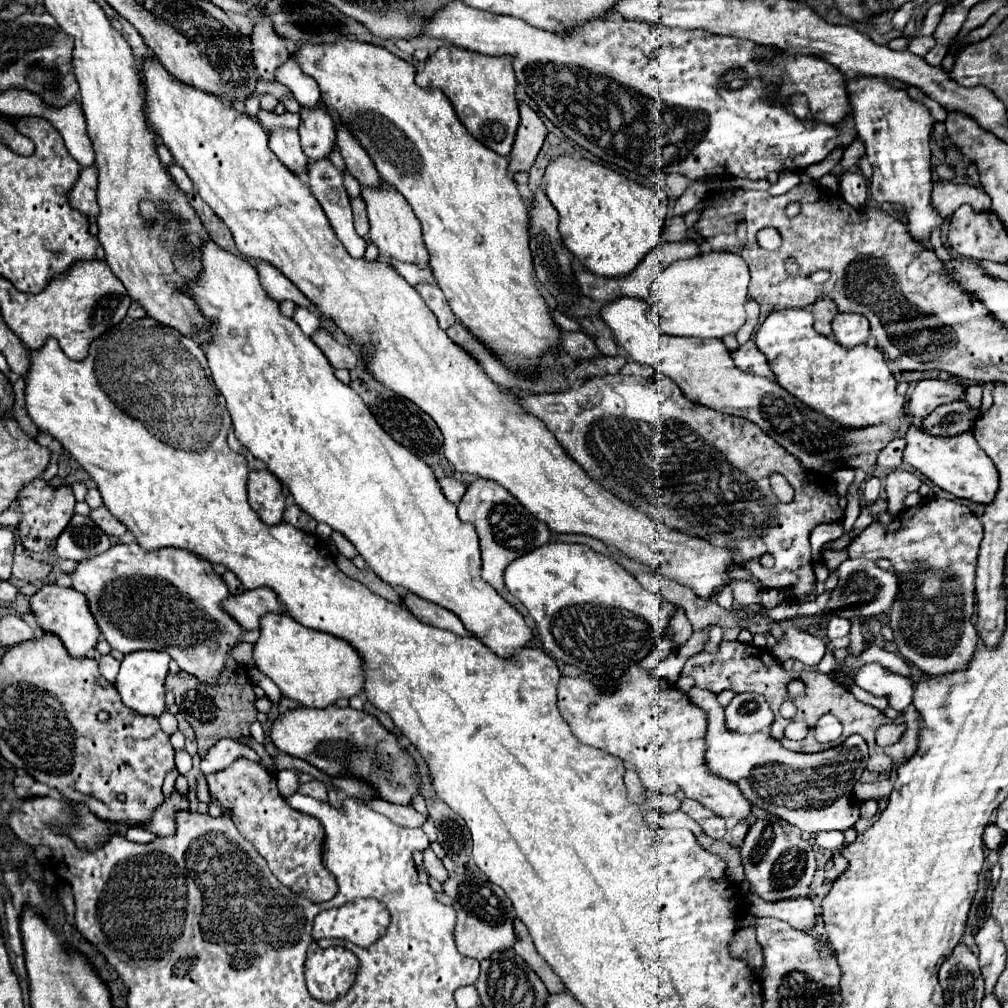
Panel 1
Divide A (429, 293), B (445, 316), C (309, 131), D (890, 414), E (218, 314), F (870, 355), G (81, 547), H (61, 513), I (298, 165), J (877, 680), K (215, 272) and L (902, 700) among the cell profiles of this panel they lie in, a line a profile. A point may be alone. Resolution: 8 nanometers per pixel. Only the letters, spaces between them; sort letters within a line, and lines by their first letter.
A B
C
D F
E K
G
H
I
J L

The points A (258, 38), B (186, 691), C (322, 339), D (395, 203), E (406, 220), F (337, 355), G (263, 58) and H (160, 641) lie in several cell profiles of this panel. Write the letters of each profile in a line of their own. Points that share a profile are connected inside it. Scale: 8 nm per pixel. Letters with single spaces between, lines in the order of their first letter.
A G
B
C F
D E
H

